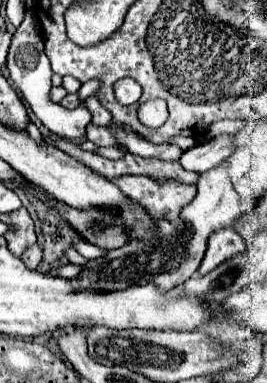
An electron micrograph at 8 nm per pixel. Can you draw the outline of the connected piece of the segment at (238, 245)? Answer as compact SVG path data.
M224 227L220 231L214 231L208 239L208 249L204 255L204 261L198 269L198 277L206 275L208 271L212 271L214 267L218 267L224 259L230 259L238 253L242 253L246 249L242 235L236 231L236 227Z

